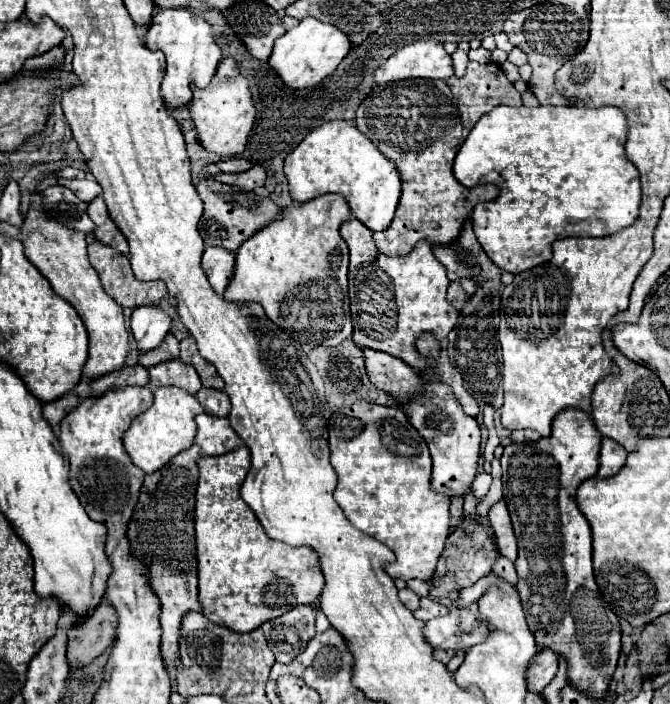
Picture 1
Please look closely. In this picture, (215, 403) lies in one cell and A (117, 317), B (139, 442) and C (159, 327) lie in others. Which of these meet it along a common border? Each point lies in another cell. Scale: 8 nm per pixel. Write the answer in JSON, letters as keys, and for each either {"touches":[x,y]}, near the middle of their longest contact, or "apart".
{"A":"apart","B":{"touches":[199,402]},"C":"apart"}

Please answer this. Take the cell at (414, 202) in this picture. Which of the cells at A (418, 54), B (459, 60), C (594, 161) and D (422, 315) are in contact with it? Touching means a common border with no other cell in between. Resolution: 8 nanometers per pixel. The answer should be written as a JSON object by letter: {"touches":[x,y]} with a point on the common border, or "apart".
{"A":{"touches":[415,77]},"B":{"touches":[465,71]},"C":{"touches":[458,151]},"D":{"touches":[398,255]}}

